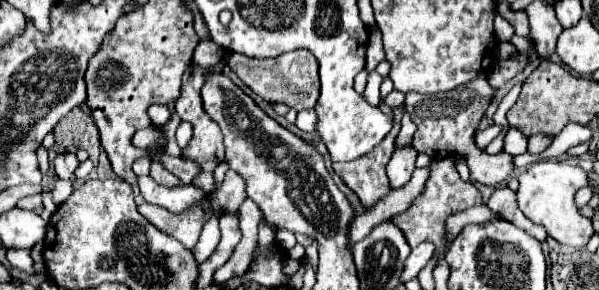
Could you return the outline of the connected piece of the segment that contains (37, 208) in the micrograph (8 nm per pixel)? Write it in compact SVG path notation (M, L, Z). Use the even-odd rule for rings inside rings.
M38 192L38 194L30 196L30 198L21 199L21 201L18 201L17 206L22 209L32 210L32 212L38 212L38 215L41 215L44 209L42 192Z

